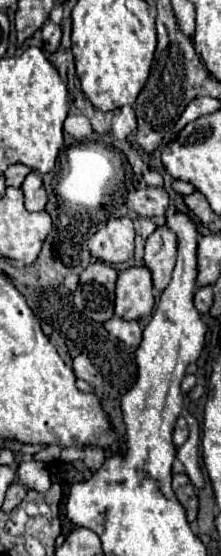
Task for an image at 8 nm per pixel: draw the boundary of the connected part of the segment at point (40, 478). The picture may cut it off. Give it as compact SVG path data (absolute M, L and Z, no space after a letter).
M20 462L18 476L26 486L40 486L42 492L50 488L50 474L42 462Z

